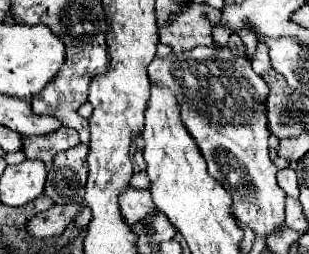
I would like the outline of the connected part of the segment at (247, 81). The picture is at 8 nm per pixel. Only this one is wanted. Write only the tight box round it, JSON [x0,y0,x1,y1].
[149,47,285,237]

